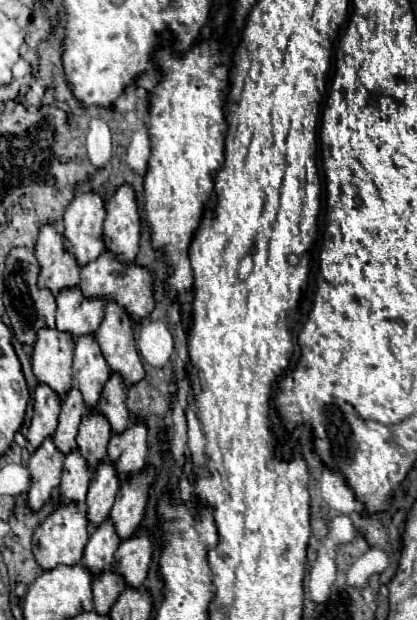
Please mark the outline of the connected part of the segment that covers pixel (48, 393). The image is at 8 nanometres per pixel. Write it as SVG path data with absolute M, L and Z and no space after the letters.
M39 383L35 387L33 401L35 401L35 405L33 405L35 415L31 419L27 439L37 449L43 443L43 439L51 437L57 429L57 417L61 411L61 395L57 395L49 385Z

